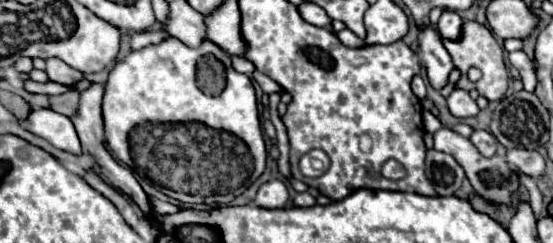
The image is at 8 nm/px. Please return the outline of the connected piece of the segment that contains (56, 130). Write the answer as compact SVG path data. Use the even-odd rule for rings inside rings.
M33 110L29 114L27 126L33 134L49 140L55 148L67 150L71 154L81 154L79 138L71 120L53 110Z

